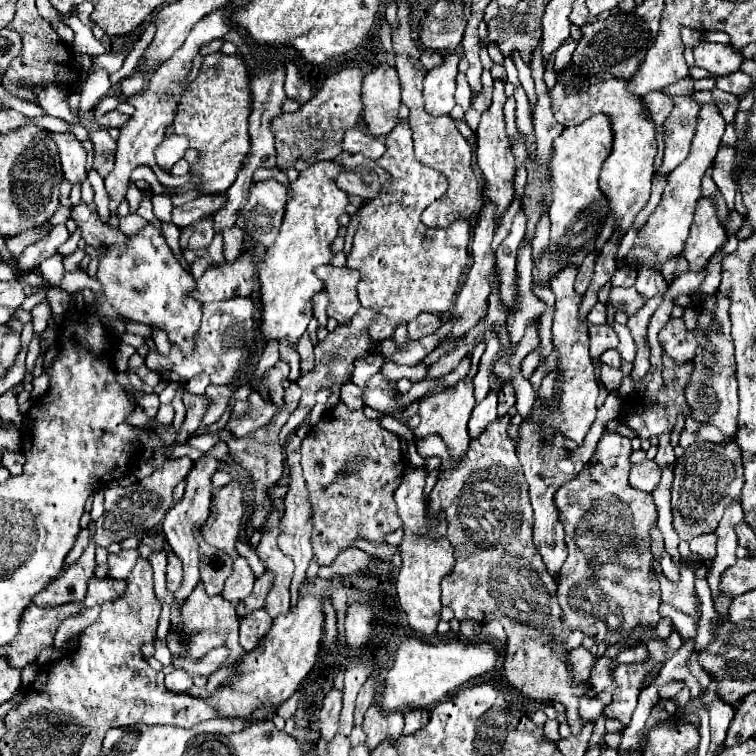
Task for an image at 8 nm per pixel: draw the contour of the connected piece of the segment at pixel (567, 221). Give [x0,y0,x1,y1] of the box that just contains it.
[533,114,611,282]

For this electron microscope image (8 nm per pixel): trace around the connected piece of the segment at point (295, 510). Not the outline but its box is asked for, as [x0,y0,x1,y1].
[279,432,313,604]

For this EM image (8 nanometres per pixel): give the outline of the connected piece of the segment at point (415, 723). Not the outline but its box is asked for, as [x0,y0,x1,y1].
[403,708,429,734]

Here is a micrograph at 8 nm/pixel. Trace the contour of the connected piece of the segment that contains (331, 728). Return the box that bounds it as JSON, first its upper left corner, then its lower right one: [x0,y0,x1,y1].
[319,688,343,740]

